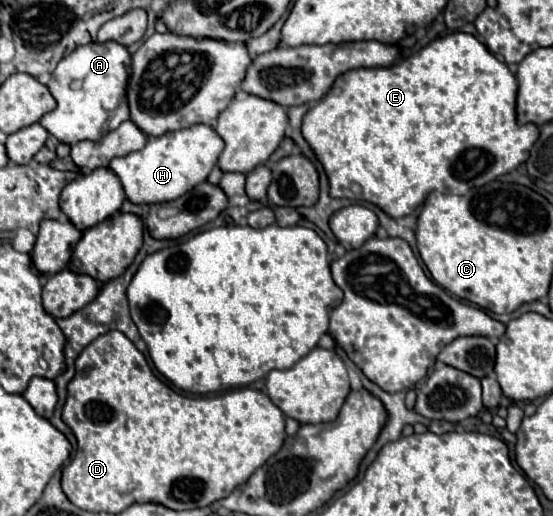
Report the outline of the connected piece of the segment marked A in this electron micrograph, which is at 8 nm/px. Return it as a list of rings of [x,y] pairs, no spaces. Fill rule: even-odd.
[[[89,43],[85,47],[77,47],[71,55],[63,57],[53,71],[51,81],[47,83],[53,99],[57,101],[57,107],[41,117],[41,125],[57,137],[61,143],[75,145],[79,141],[99,141],[109,131],[117,129],[123,121],[129,119],[129,107],[127,107],[127,79],[129,79],[129,63],[131,55],[127,53],[127,47],[121,47],[119,43]]]

